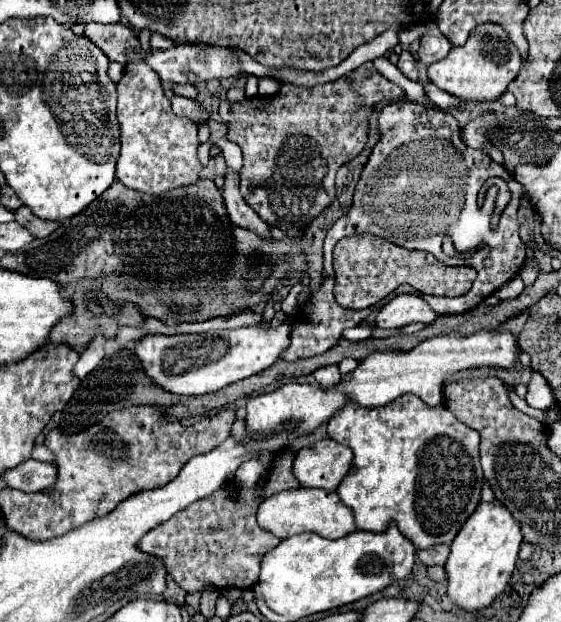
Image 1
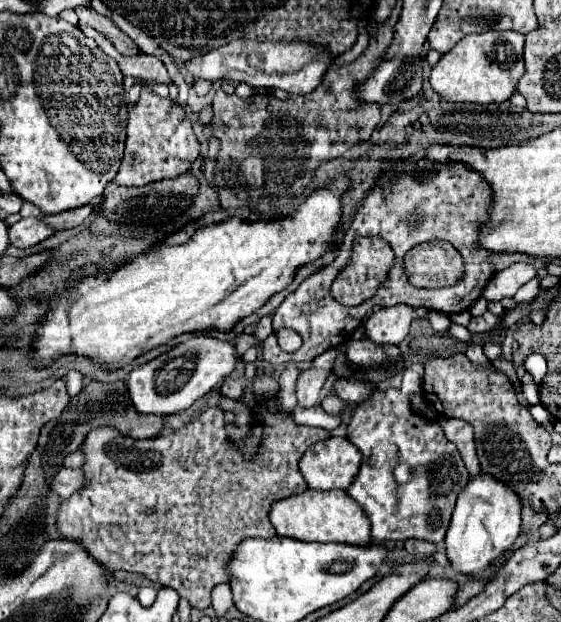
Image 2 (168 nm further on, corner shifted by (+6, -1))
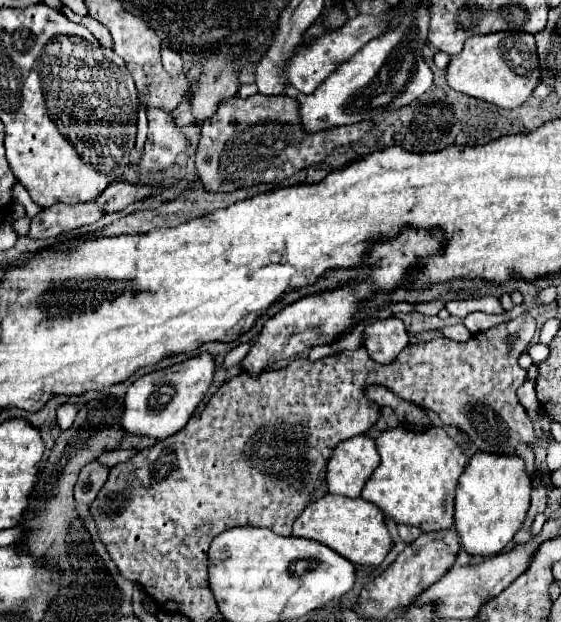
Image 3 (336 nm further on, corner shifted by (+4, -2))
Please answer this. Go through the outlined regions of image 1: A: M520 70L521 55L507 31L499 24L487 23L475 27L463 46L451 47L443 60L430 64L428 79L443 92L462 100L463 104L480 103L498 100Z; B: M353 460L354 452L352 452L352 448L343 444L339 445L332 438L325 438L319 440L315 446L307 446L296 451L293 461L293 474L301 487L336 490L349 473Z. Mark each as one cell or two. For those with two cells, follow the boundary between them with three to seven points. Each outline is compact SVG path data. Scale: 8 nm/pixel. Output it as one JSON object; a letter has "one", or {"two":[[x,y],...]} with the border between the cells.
{"A":"one","B":"one"}

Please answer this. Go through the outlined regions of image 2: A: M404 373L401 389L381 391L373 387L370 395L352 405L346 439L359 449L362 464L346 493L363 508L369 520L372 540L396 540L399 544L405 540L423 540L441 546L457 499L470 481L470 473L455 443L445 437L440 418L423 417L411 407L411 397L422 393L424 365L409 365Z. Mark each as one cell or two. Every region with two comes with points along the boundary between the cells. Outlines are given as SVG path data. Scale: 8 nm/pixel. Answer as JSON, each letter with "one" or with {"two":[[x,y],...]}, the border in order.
{"A":"one"}

